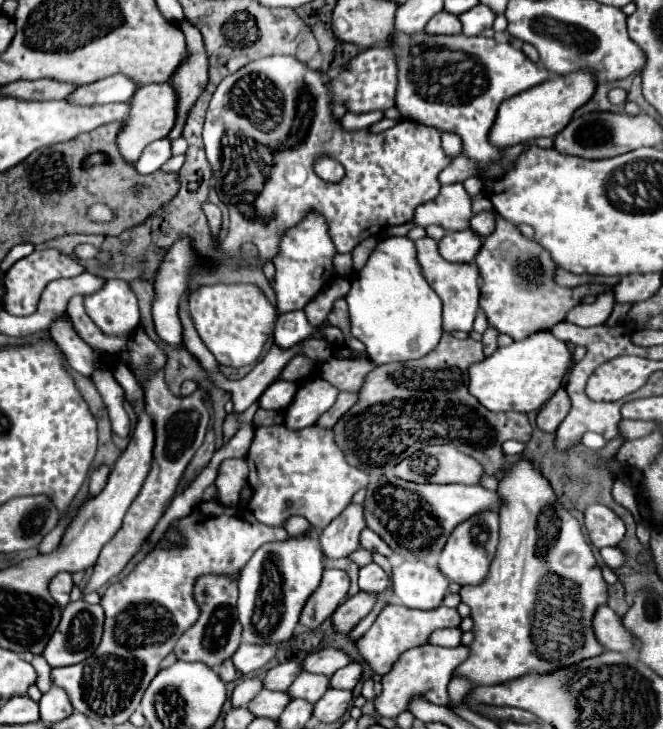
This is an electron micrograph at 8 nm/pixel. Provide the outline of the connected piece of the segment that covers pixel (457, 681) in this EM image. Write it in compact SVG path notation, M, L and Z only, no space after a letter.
M454 677L448 685L448 694L450 702L448 708L452 709L454 706L460 705L464 695L471 689L472 683L464 677Z

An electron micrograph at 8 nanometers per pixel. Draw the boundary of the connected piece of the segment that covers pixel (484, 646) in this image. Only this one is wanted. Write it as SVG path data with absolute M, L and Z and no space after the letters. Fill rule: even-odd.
M520 458L514 462L498 480L496 492L504 496L504 508L500 508L500 542L490 572L484 584L460 588L462 602L472 608L476 638L470 644L470 658L460 664L456 674L476 680L476 686L506 682L528 672L552 672L602 652L592 632L592 614L606 602L606 582L584 540L580 522L564 508L552 484L532 460ZM544 582L550 582L550 588L542 588Z

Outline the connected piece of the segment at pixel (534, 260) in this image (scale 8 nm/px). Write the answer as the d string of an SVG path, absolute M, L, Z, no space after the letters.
M496 214L496 230L492 236L482 240L482 248L476 254L476 264L484 280L480 308L484 310L490 326L498 332L510 334L514 340L524 340L538 330L550 330L554 324L562 322L586 294L592 294L590 284L576 288L560 288L554 284L552 276L556 264L550 254L534 240L524 238L520 230L500 214Z

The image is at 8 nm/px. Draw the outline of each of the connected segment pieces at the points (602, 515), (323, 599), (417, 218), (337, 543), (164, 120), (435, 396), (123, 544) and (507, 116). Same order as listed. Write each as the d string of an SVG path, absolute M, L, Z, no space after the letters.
M594 504L588 506L584 512L584 524L588 530L588 536L596 548L604 546L618 546L624 538L624 522L606 506Z
M336 568L324 570L320 588L316 588L316 594L312 594L310 600L304 604L304 612L300 614L300 624L308 630L320 626L342 604L342 600L348 594L348 588L350 588L348 572Z
M463 183L442 186L440 194L424 202L416 208L414 218L410 220L414 226L442 226L446 232L466 230L472 218L472 196L464 190Z
M350 504L340 516L336 516L320 536L322 552L326 558L346 558L358 548L358 536L366 528L362 506Z
M164 82L164 84L148 84L148 86L140 86L136 90L136 96L128 104L130 104L130 112L122 122L116 146L118 146L120 154L122 154L122 158L128 164L134 164L140 158L142 150L150 142L164 138L172 130L174 118L176 118L176 94L174 94L174 90L172 90L172 86L168 82Z
M444 334L440 344L420 360L376 366L366 376L358 392L358 402L332 428L336 434L336 444L344 452L348 464L360 468L366 474L372 474L374 470L376 474L388 474L394 470L396 464L400 464L400 460L412 456L412 452L428 444L452 444L468 456L476 458L488 474L496 474L504 464L500 448L502 442L528 442L532 426L528 430L528 416L524 412L490 412L474 396L468 394L468 366L480 360L484 360L482 342L476 342L472 338L458 340L452 334Z
M162 370L158 374L154 374L146 384L144 384L144 394L146 394L146 412L148 416L152 416L154 422L154 432L156 432L156 440L154 440L154 460L152 460L152 468L148 472L148 478L140 490L140 494L136 496L136 500L132 502L132 506L128 508L126 516L124 516L124 524L122 528L116 532L116 536L102 548L98 562L94 566L94 574L88 582L88 586L84 588L84 594L98 590L100 586L104 586L112 576L120 574L122 568L128 564L128 560L138 552L140 544L148 538L148 534L154 530L156 522L160 520L160 516L164 514L164 508L168 504L168 500L172 498L178 478L182 476L186 464L190 462L190 458L194 456L194 452L200 448L206 428L208 428L208 410L202 402L204 392L198 390L192 396L174 396L168 386L164 384L164 376Z
M572 72L572 74L556 76L556 78L546 80L544 84L524 90L522 94L516 94L500 104L498 116L492 124L488 140L496 148L506 148L514 144L532 142L540 136L554 138L560 130L568 126L574 110L578 110L592 98L594 90L596 90L596 82L588 72Z

